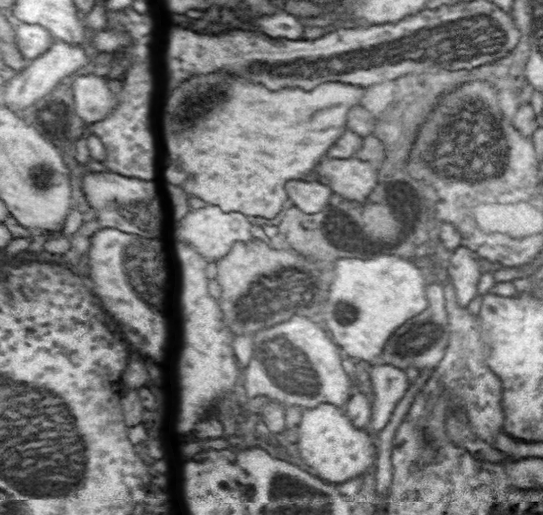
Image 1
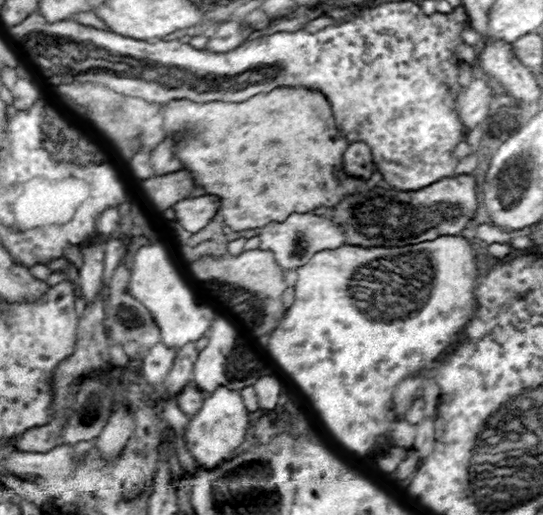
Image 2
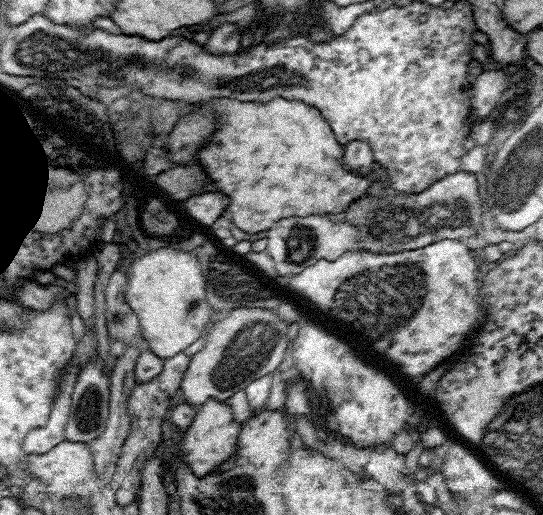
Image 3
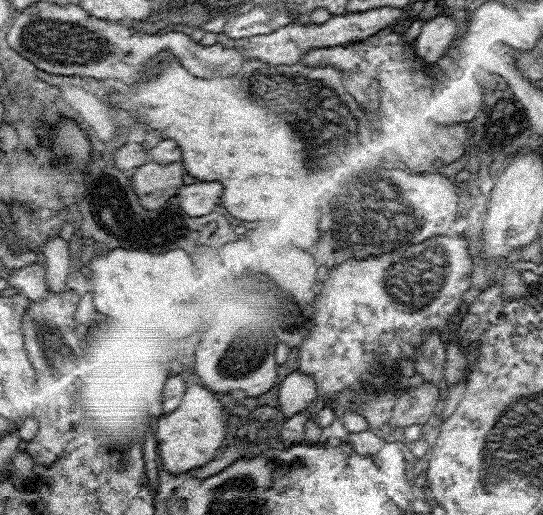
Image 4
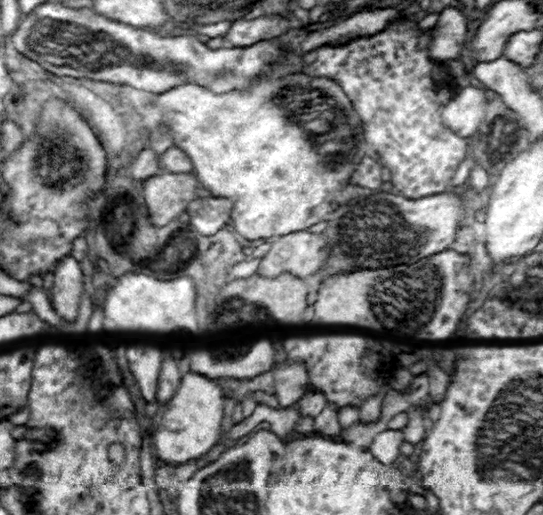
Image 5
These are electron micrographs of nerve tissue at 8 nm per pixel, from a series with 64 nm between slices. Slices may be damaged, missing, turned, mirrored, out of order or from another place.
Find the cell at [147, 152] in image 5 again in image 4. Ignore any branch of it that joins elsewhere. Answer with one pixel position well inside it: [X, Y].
[130, 157]

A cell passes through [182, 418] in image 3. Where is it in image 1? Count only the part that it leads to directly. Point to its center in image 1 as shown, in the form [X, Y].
[357, 409]

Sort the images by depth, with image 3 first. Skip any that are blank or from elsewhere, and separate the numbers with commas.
3, 2, 1, 5, 4

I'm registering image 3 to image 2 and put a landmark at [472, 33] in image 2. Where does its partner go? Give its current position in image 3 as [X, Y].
[477, 29]

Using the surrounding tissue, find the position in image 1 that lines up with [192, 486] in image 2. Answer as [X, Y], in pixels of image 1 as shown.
[352, 503]

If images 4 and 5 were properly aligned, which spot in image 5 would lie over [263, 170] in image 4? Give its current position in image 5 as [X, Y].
[269, 184]

